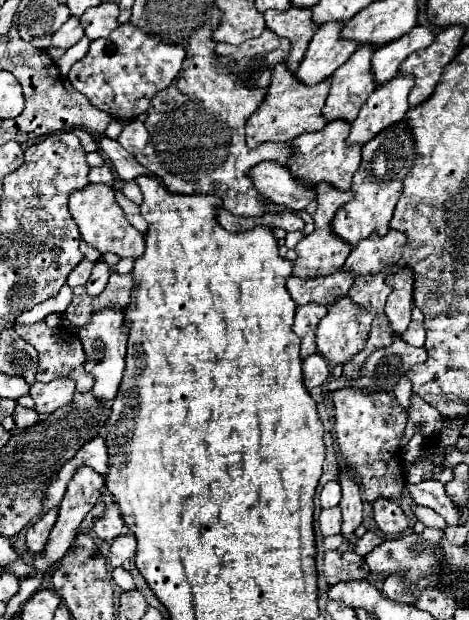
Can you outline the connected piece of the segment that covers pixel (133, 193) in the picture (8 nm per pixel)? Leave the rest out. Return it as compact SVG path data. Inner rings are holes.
M127 180L127 182L123 182L123 188L121 188L123 192L125 192L125 196L129 198L129 200L133 200L135 204L141 204L141 190L139 190L139 186L137 186L137 182L135 180Z

